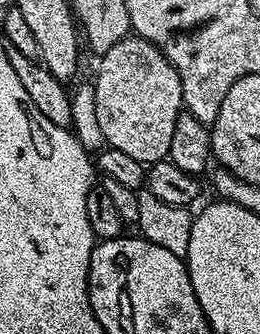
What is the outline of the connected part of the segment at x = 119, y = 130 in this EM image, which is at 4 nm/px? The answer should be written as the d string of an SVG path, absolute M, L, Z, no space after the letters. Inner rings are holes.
M132 33L128 38L118 41L109 51L99 56L100 68L96 71L96 88L92 91L92 111L96 114L96 127L107 146L119 149L134 161L151 165L168 158L170 140L174 138L174 125L182 114L184 98L182 81L170 65L168 58L150 41Z

